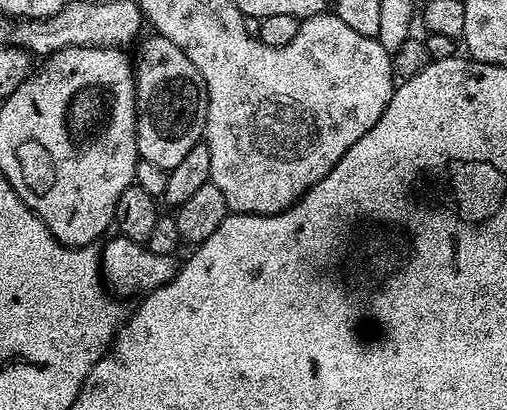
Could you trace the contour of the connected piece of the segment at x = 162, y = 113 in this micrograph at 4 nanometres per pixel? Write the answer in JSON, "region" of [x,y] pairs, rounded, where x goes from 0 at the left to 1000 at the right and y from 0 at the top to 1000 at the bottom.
{"region":[[[310,83],[284,98],[270,110],[264,180],[264,227],[272,241],[268,356],[278,388],[333,415],[367,383],[379,356],[400,349],[410,278],[406,202],[347,102],[331,102],[331,93]]]}

